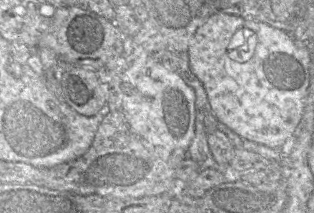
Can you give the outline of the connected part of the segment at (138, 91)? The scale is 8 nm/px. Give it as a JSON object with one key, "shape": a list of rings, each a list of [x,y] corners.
{"shape":[[[147,54],[138,55],[135,59],[130,60],[129,67],[122,74],[122,92],[121,112],[133,133],[155,148],[164,148],[170,151],[188,150],[195,135],[196,94],[178,72],[170,70],[161,60],[153,59]]]}

